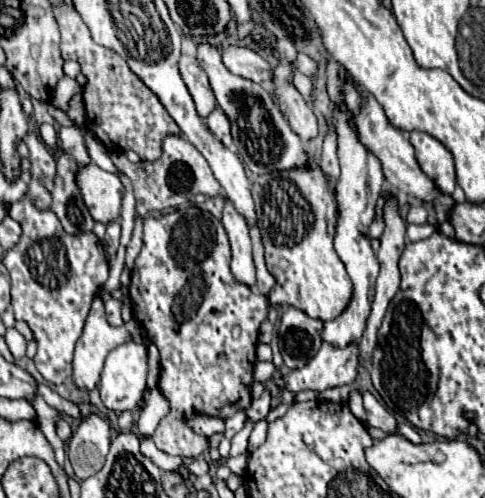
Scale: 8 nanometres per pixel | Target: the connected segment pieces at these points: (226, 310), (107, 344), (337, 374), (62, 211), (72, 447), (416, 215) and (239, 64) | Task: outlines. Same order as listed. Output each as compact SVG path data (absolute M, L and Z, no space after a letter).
M187 207L187 209L181 209L181 211L173 211L173 213L167 213L159 219L153 219L153 217L145 217L143 219L143 249L139 253L139 257L135 259L135 269L131 271L131 285L129 285L129 295L131 295L131 301L135 305L135 319L141 323L141 327L147 331L149 339L157 345L159 353L161 353L161 377L159 377L159 387L163 391L163 395L169 399L171 403L171 413L159 423L157 431L153 433L153 441L155 445L169 453L169 455L181 455L181 457L199 457L201 453L207 451L209 447L209 441L207 437L201 437L197 433L193 433L185 423L183 419L185 417L191 417L195 413L205 413L205 415L211 415L211 417L219 417L219 419L227 419L231 415L235 415L237 411L241 409L247 409L251 405L251 383L253 383L253 365L257 361L255 357L255 345L257 345L257 337L259 337L259 325L263 323L263 319L267 317L267 311L271 309L271 303L265 295L261 293L255 293L251 287L239 283L233 275L231 275L231 269L229 269L229 263L231 263L231 249L229 249L229 239L227 239L227 233L221 225L219 219L215 219L209 211L201 211L199 207Z
M99 289L93 297L93 305L91 305L91 311L89 311L89 317L85 321L85 329L83 329L83 335L79 337L77 341L77 347L75 347L75 359L73 359L73 379L75 379L75 385L81 387L81 389L95 389L97 383L99 383L99 375L101 375L101 369L103 369L103 363L105 363L105 357L119 345L131 341L133 333L139 331L139 325L121 325L121 327L113 327L107 323L107 317L105 317L105 303L103 303L103 297L101 297L103 289Z
M323 343L319 353L301 369L291 371L287 377L277 377L277 385L293 393L311 389L325 391L345 383L353 383L359 369L359 345L349 343L347 347L335 347Z
M63 149L57 151L59 151L59 159L57 159L57 177L55 177L51 211L59 217L63 229L69 235L89 233L95 221L89 215L75 183L75 171L79 169L79 165Z
M89 413L81 417L79 427L73 431L69 441L67 457L73 465L75 475L83 481L95 475L105 463L105 453L109 451L111 427L109 421Z
M411 205L409 207L409 213L407 213L407 223L417 223L417 225L423 225L427 223L427 209L423 205Z
M227 45L221 57L223 57L223 65L239 77L245 77L257 83L273 79L273 65L265 57L261 57L261 53L249 47Z

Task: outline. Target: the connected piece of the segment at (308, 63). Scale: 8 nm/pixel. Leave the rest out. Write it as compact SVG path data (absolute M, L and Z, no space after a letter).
M299 53L299 55L297 55L297 69L299 69L301 73L313 77L318 71L318 65L311 57L307 57L305 53Z

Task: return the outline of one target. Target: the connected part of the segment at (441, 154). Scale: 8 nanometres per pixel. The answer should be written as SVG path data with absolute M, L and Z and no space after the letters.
M423 131L411 133L411 145L415 147L417 161L423 169L423 173L435 181L435 185L443 193L453 193L455 189L455 167L453 167L453 155L431 135Z

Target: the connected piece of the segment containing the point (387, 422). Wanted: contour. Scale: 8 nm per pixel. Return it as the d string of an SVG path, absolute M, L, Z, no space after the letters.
M363 391L363 407L365 407L365 413L367 413L367 421L377 427L377 429L383 429L385 433L397 433L395 427L397 427L397 421L391 413L387 413L387 409L369 393L369 391Z

